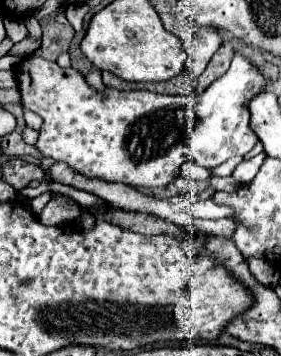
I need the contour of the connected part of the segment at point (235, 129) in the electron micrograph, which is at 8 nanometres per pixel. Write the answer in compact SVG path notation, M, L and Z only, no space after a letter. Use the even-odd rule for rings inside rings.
M28 55L20 65L16 67L16 77L20 83L22 107L34 111L44 119L40 139L36 143L38 151L54 161L64 161L70 169L86 175L88 179L148 189L168 187L174 179L180 177L180 167L188 159L212 169L234 155L246 155L258 141L256 133L248 125L248 113L244 103L254 93L262 91L264 79L242 55L236 55L230 69L200 95L156 95L150 91L122 93L118 89L94 91L86 85L84 77L76 69L62 69L58 63L50 63L40 55Z

